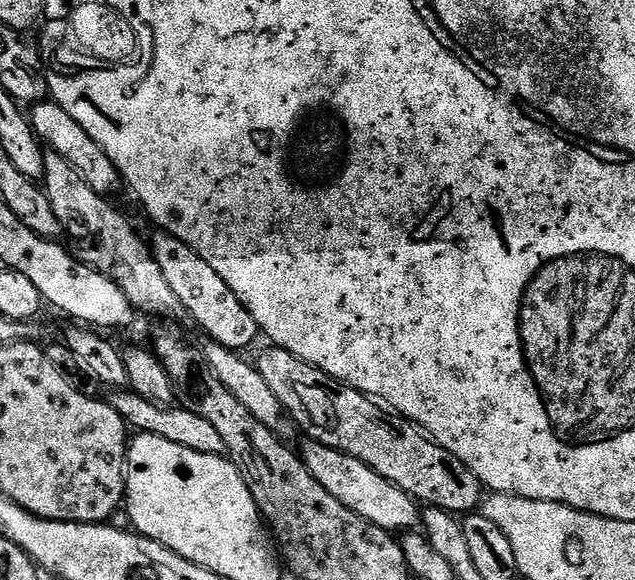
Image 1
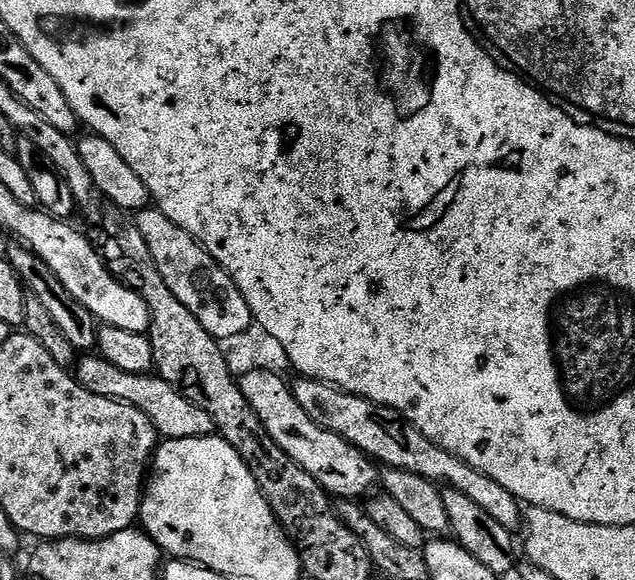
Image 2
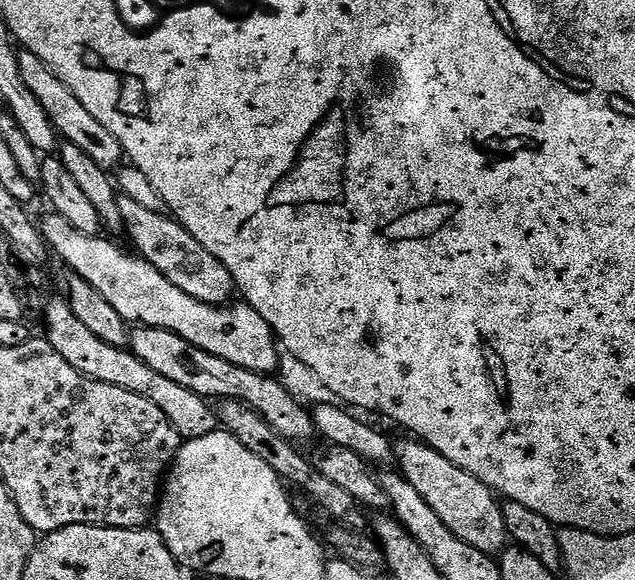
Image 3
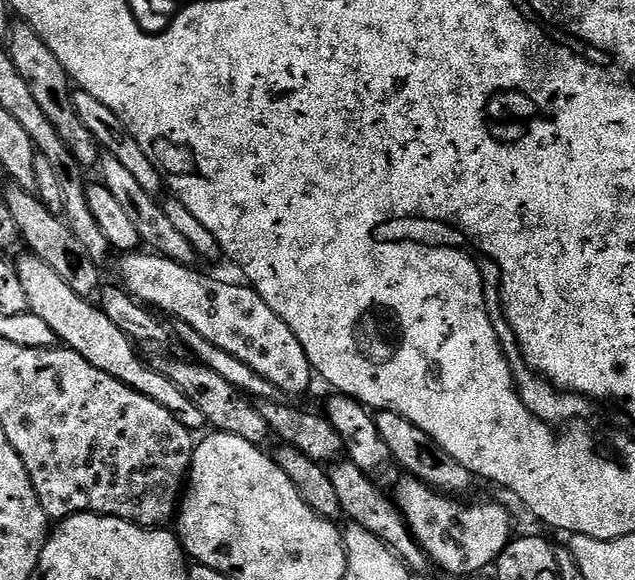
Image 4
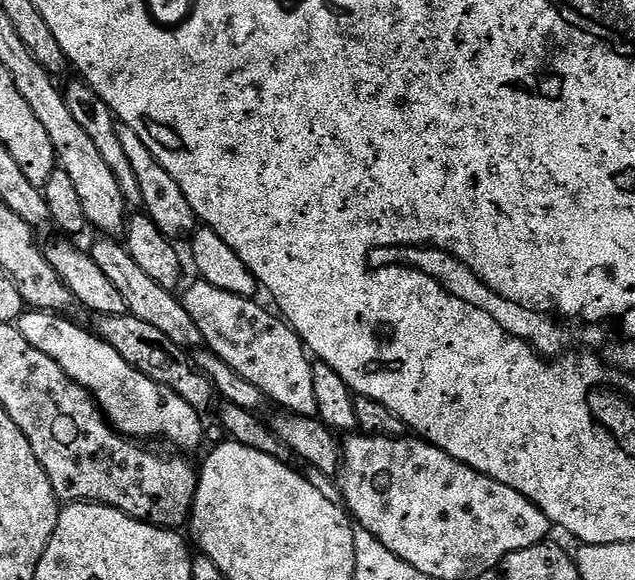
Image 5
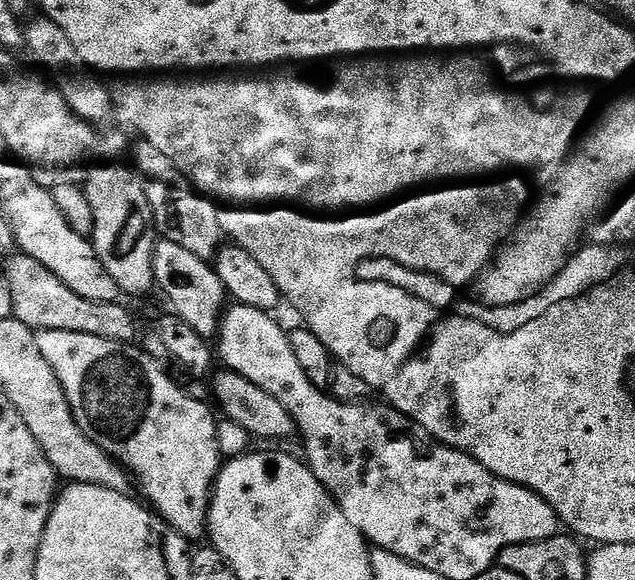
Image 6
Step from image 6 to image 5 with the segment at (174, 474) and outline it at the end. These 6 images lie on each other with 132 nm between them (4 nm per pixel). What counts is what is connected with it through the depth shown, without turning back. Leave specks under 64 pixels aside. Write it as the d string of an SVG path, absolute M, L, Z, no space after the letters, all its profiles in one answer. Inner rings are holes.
M26 310L19 318L18 327L22 338L26 338L26 342L30 342L30 346L34 346L34 350L42 350L42 354L46 354L46 358L54 358L54 362L58 362L58 366L62 366L62 370L66 370L70 379L81 384L87 392L91 392L92 399L95 400L96 407L100 409L104 419L120 435L135 438L140 442L169 440L176 447L173 449L176 450L196 448L199 444L205 443L206 420L197 408L190 406L190 402L186 402L186 398L178 398L178 394L174 394L174 390L146 378L146 374L142 374L137 368L130 366L130 362L126 362L126 358L122 358L122 354L118 354L118 350L114 350L114 346L110 346L105 340L100 339L95 331L88 329L87 332L86 329L79 328L74 321L67 320L68 318L67 315L54 312Z

